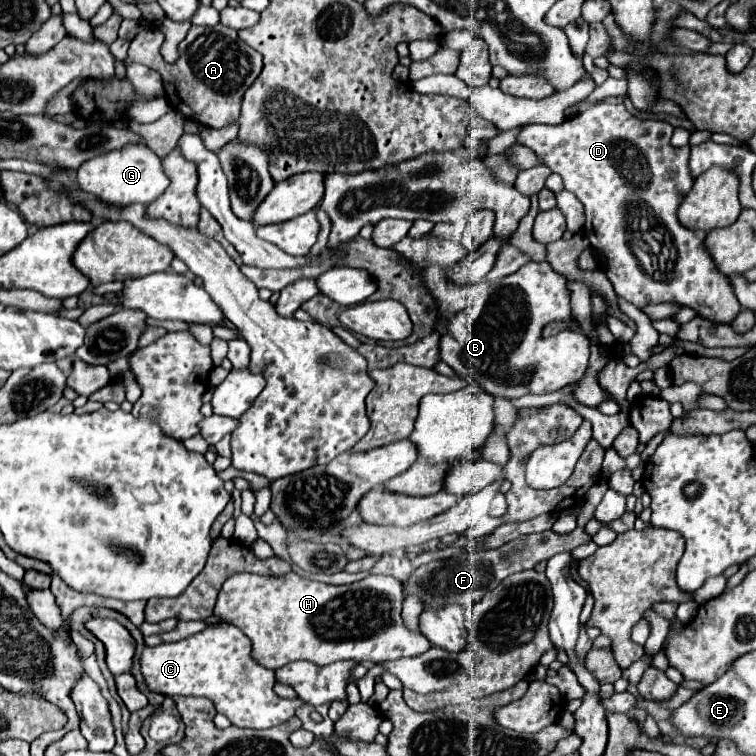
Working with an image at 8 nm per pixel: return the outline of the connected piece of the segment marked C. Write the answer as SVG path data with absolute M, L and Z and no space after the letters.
M217 623L205 627L201 633L181 639L177 643L161 643L157 647L145 647L141 653L141 675L145 685L153 693L161 695L193 695L193 697L207 697L215 703L217 713L223 713L231 725L237 727L251 727L251 729L269 729L275 725L285 723L303 705L301 699L281 699L273 691L273 671L257 665L251 657L251 641L241 633L241 629L229 623Z

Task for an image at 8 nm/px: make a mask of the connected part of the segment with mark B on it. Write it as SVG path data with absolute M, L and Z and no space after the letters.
M547 261L543 263L527 263L523 265L517 273L515 273L515 281L513 277L509 277L511 281L501 281L501 289L489 289L487 295L479 297L471 307L459 311L453 319L449 319L449 325L447 325L447 333L441 337L439 341L439 353L441 353L441 359L461 377L465 377L469 383L477 383L485 393L493 395L493 397L505 397L505 399L517 399L517 397L523 397L523 395L543 395L543 393L553 393L553 391L559 391L563 389L565 385L569 383L575 383L579 381L585 371L587 371L587 365L589 365L589 339L583 337L581 333L575 333L575 331L561 331L559 335L555 337L549 337L549 339L541 339L541 331L543 327L549 323L549 321L571 321L571 305L569 305L569 291L565 287L565 277L561 277L559 273L555 273L551 269L551 265Z

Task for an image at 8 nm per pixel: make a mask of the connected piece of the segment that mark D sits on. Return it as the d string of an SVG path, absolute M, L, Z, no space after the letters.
M597 103L585 113L565 119L565 123L557 127L539 123L527 125L519 133L517 143L533 149L553 173L563 177L565 189L583 203L587 217L583 233L587 235L591 249L597 255L597 263L603 267L619 297L639 309L649 303L675 303L679 307L691 307L707 321L729 325L741 311L741 305L729 279L715 269L715 263L705 247L707 233L691 231L677 219L677 209L683 203L683 197L691 191L693 177L689 171L689 149L671 147L671 135L673 127L665 121L639 121L625 109L623 103Z

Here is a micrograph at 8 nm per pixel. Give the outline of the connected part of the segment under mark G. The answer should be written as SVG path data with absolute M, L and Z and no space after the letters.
M127 145L125 149L117 149L113 153L103 153L101 157L93 157L93 161L85 161L77 169L77 183L87 193L101 197L107 203L129 205L129 203L151 203L155 201L169 185L169 177L163 171L161 159L145 145Z

